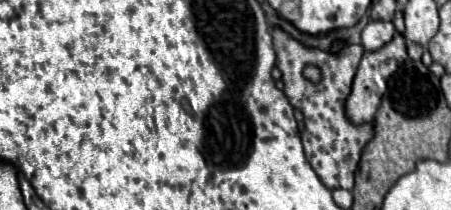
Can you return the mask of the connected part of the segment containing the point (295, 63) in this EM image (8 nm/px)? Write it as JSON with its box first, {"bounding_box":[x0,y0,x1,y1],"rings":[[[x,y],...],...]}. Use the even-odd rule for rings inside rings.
{"bounding_box":[273,26,375,190],"rings":[[[273,26],[273,48],[277,54],[275,64],[283,74],[283,92],[289,98],[291,106],[299,108],[305,116],[305,130],[301,132],[301,142],[309,164],[329,190],[353,190],[361,150],[375,134],[375,122],[353,124],[345,114],[345,102],[351,94],[351,84],[361,62],[361,56],[365,52],[363,46],[351,44],[347,46],[347,50],[341,50],[341,54],[329,54],[319,48],[305,46],[303,42],[295,40],[289,32],[281,30],[279,26]],[[307,64],[315,64],[321,68],[323,80],[319,84],[313,84],[303,78],[303,68]]]}

